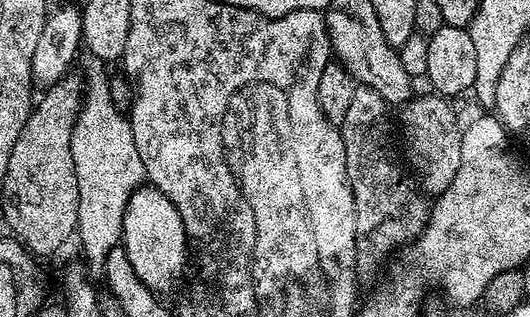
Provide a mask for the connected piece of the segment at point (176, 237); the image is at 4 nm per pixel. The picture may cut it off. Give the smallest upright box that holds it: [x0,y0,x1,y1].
[121,187,189,294]

